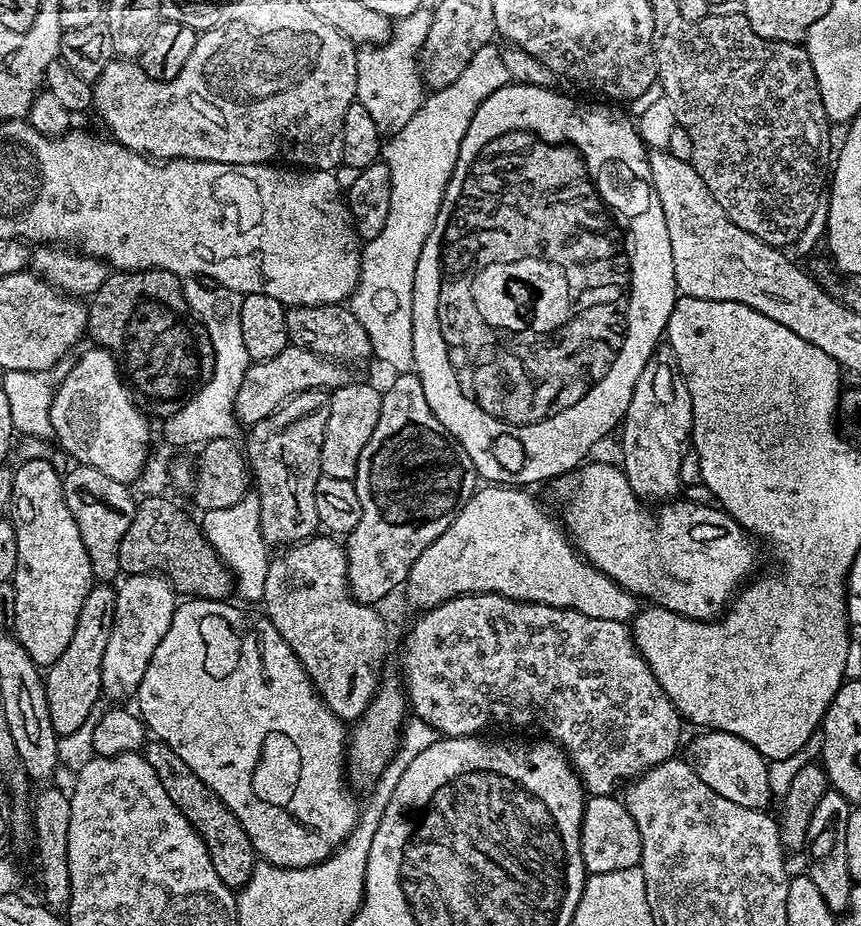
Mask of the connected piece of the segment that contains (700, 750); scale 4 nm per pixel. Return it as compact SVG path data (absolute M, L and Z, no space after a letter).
M704 730L696 735L700 736L689 742L686 756L698 778L702 778L710 790L722 794L722 798L738 802L738 806L767 809L767 804L774 800L774 795L767 777L769 761L764 759L764 755L754 750L750 742L738 738L738 734Z

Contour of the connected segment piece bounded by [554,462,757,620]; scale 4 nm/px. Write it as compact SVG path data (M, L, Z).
M585 462L565 476L557 476L554 487L557 498L564 503L562 527L573 548L637 598L645 596L653 605L669 608L691 620L714 620L724 615L738 589L753 575L757 545L748 531L719 507L676 498L661 503L655 516L648 509L651 507L630 490L623 467L615 468L612 464Z

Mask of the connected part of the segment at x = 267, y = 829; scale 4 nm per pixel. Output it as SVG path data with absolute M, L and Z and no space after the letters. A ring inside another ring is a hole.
M185 599L177 607L174 618L170 622L170 630L166 630L166 638L158 642L158 650L154 650L154 658L150 658L150 666L146 666L146 674L142 678L134 700L135 703L140 703L138 716L143 727L147 731L149 728L155 739L166 742L166 746L170 746L170 750L174 750L174 754L178 754L178 758L182 758L182 762L186 762L186 766L190 766L194 774L198 774L198 778L202 778L202 782L206 782L206 786L210 786L210 790L214 790L214 794L222 798L222 802L226 802L234 818L242 822L242 830L246 830L253 850L263 863L273 864L279 868L305 868L320 864L328 859L339 848L342 841L356 829L358 800L356 804L355 798L352 797L353 789L346 783L345 721L339 720L328 709L326 702L320 700L320 695L316 693L316 687L310 682L302 662L298 662L294 650L286 646L282 634L274 630L267 615L260 614L260 617L255 620L252 616L244 616L243 610L235 608L232 602Z

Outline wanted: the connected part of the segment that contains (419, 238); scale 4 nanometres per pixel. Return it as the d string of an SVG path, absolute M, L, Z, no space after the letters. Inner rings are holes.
M495 43L482 46L474 58L466 65L466 70L458 74L455 82L450 82L442 90L425 95L424 104L398 130L398 134L387 137L382 144L382 162L390 170L390 210L386 214L386 226L374 239L363 245L360 258L360 277L350 297L350 307L354 318L362 322L362 330L370 338L372 356L380 359L393 373L411 372L414 368L414 326L412 325L412 291L414 290L414 270L418 266L418 254L422 254L422 246L426 246L426 238L430 230L434 230L434 218L438 218L438 210L442 206L442 198L446 194L446 186L452 177L454 166L458 162L458 150L462 146L462 138L466 138L466 130L482 102L510 81L506 72L506 62L502 62L502 51Z

